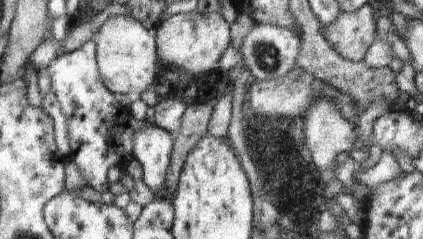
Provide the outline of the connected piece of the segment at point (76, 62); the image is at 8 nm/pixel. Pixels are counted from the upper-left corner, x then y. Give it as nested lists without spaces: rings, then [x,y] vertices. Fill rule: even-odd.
[[[92,38],[78,50],[58,55],[49,63],[47,71],[51,79],[51,90],[67,117],[70,161],[83,173],[87,185],[102,194],[108,191],[110,185],[106,179],[108,169],[118,165],[122,159],[131,160],[133,133],[150,123],[137,120],[128,107],[116,101],[100,75],[97,49],[95,39]]]

